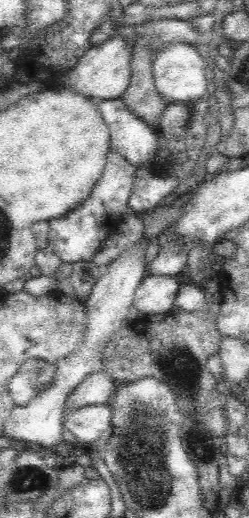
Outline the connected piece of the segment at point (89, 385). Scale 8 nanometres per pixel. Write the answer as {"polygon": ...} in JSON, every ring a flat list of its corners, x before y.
{"polygon":[[108,369,88,373,66,400,66,409,76,409,89,405,109,404,118,385]]}

